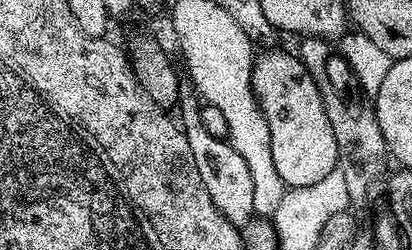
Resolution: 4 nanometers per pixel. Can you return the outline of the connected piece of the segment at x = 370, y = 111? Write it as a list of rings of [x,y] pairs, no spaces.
[[[304,37],[299,40],[298,54],[310,77],[314,77],[314,85],[318,85],[318,93],[322,97],[322,105],[326,109],[326,117],[330,117],[330,129],[334,129],[334,141],[338,145],[341,156],[360,175],[380,177],[385,174],[384,162],[389,162],[390,152],[382,137],[382,125],[378,125],[376,104],[358,85],[358,77],[354,77],[354,69],[340,55],[339,50],[327,39]]]

